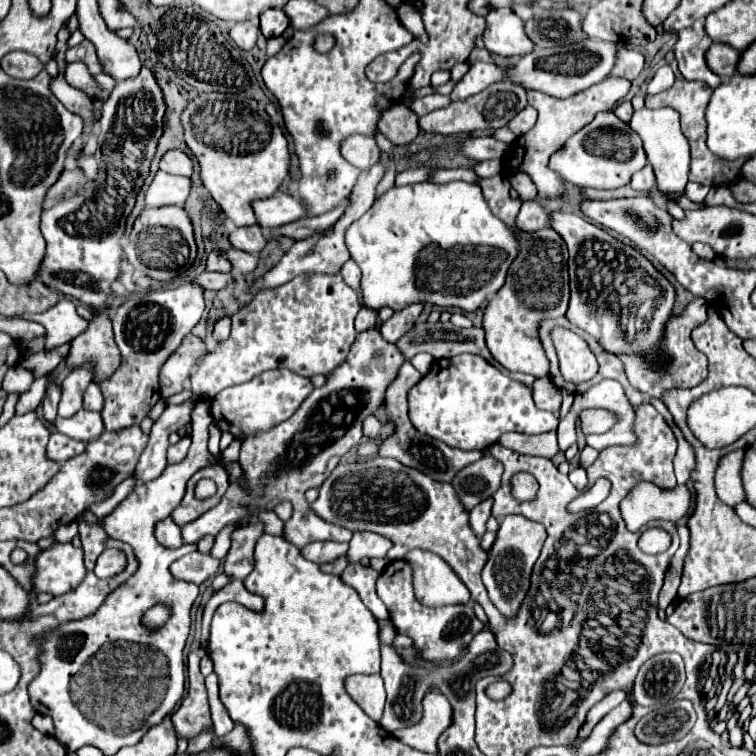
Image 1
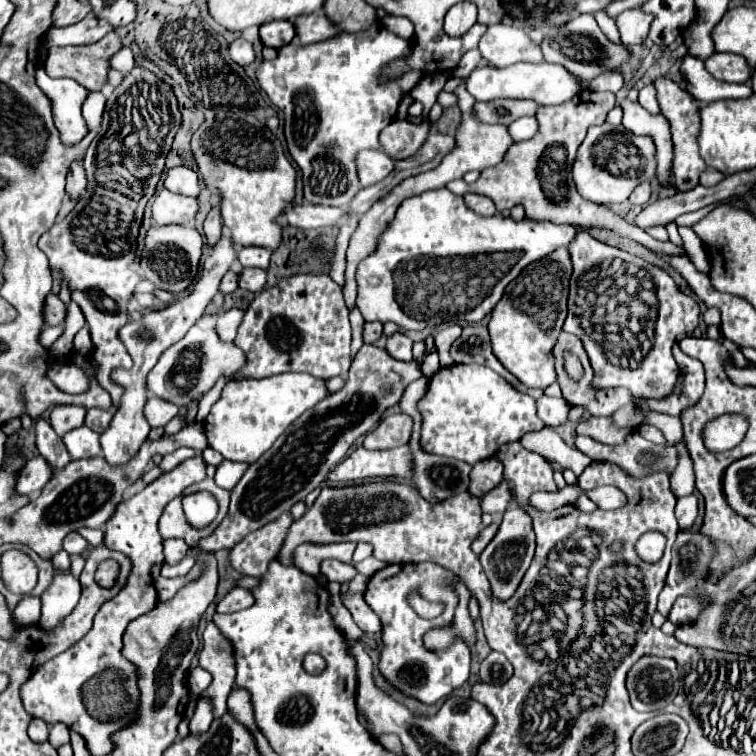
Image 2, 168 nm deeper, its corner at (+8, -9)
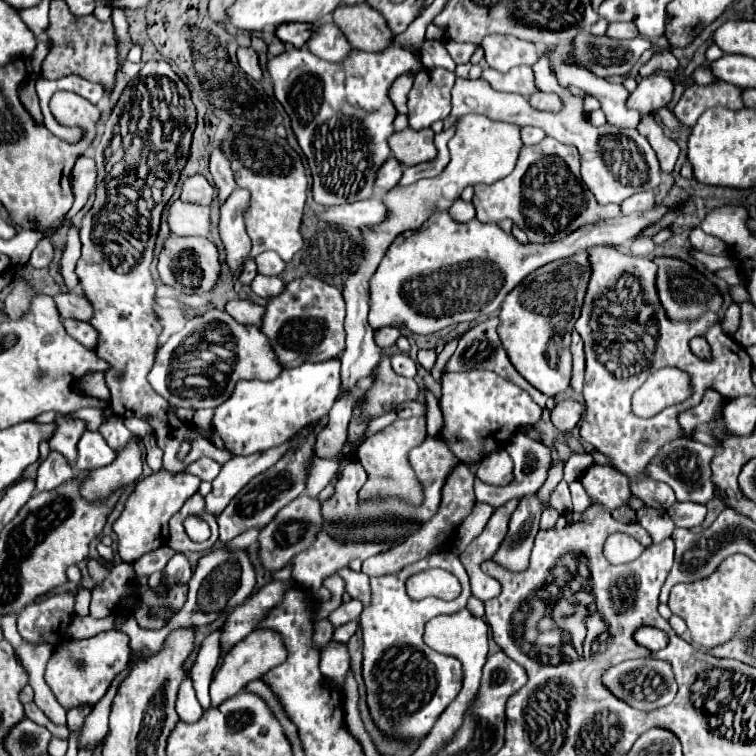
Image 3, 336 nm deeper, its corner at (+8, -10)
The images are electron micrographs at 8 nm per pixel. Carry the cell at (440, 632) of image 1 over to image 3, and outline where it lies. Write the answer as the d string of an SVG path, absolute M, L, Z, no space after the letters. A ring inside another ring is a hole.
M438 552L416 564L410 564L394 574L370 578L372 606L360 614L362 628L362 678L366 684L366 704L372 714L372 722L388 738L404 738L402 742L416 742L428 736L430 728L446 706L458 696L462 688L462 664L446 654L430 650L424 640L424 626L428 618L446 612L458 612L472 596L468 574L454 552ZM412 568L444 568L452 572L462 584L462 594L456 600L416 602L406 594L404 582L412 576Z

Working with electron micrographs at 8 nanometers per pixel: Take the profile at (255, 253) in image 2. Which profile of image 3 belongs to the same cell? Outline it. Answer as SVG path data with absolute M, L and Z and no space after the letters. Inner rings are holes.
M264 252L256 256L256 264L258 264L258 272L264 276L280 276L286 268L286 262L276 252Z

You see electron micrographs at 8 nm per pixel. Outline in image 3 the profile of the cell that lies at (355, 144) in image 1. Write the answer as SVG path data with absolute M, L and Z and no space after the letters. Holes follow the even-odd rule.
M390 156L390 158L386 160L386 164L378 170L376 190L378 190L378 192L384 192L384 190L394 188L394 186L400 182L402 172L404 172L404 166L402 166L394 156Z

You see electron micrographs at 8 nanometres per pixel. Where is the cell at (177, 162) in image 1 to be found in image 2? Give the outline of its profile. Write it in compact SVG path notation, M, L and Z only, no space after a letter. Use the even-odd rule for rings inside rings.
M180 165L180 167L172 167L166 173L164 179L164 187L168 187L174 193L180 195L190 195L190 197L198 197L200 187L198 187L198 173Z

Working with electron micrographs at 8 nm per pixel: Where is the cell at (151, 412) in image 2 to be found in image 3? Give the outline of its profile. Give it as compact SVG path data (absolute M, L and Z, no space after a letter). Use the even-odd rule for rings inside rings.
M126 418L124 424L128 426L128 430L130 430L134 436L144 438L144 436L150 436L150 434L152 434L152 428L148 426L146 418Z

